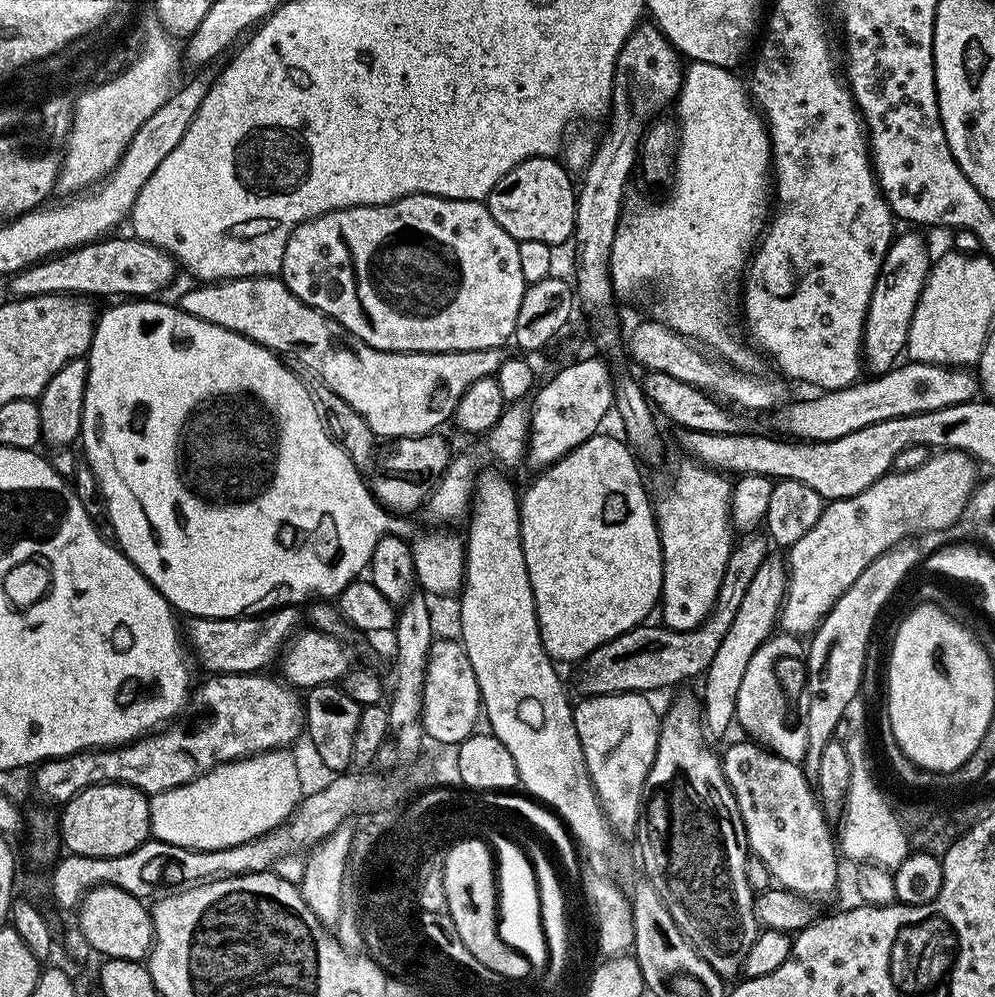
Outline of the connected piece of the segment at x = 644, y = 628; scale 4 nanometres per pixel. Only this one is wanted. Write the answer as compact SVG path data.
M747 533L741 540L741 543L739 541L733 547L727 560L727 568L723 572L715 606L702 624L676 629L662 624L643 624L596 647L585 657L582 664L585 668L582 674L584 694L608 695L628 691L650 694L652 690L676 684L692 676L703 675L730 630L746 589L770 552L769 539L763 533Z

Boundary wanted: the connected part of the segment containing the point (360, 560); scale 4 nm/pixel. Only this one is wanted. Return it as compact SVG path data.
M132 298L127 302L116 302L113 308L108 308L101 314L100 318L95 321L95 332L93 334L92 347L86 355L88 362L88 381L84 387L84 409L82 410L82 422L80 423L79 443L84 443L83 459L92 468L92 472L96 475L97 482L100 484L101 492L105 495L106 506L109 507L107 521L113 524L115 543L121 552L130 558L130 562L138 569L152 585L159 590L169 604L177 613L183 614L185 617L195 618L205 616L206 618L226 618L227 616L243 616L251 613L259 606L263 600L271 598L275 592L281 592L284 596L293 596L296 600L308 600L313 598L336 598L339 597L341 590L347 584L357 579L369 567L371 555L374 554L374 548L378 545L379 540L385 534L389 533L393 517L390 515L389 509L385 508L375 496L372 495L372 489L367 479L363 480L361 469L356 467L356 463L344 453L344 449L332 439L328 432L328 427L324 425L324 418L320 414L320 405L314 392L311 392L286 365L277 353L271 352L269 348L263 348L261 344L255 344L253 340L249 340L247 336L226 330L217 324L211 324L205 320L194 318L190 314L183 312L179 306L172 308L168 304L159 304L156 298Z

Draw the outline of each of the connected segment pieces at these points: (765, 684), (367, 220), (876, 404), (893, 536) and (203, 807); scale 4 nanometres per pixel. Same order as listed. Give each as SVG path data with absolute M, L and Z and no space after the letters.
M761 646L750 658L742 684L738 688L735 723L741 724L749 732L747 735L769 752L800 762L806 754L807 730L799 719L796 721L796 716L788 705L790 698L775 677L775 660L776 656L768 646Z
M407 196L389 204L378 206L354 206L339 208L311 220L303 220L288 235L286 250L282 254L282 266L278 276L285 286L298 298L314 310L336 320L349 337L361 344L368 344L380 352L461 352L462 350L486 350L507 345L507 340L516 331L518 306L522 304L522 294L526 281L522 274L522 258L518 258L519 243L490 214L487 203L478 200L447 200L441 196Z
M915 362L902 364L886 373L861 379L849 388L821 391L813 400L785 403L775 413L776 424L782 430L780 432L789 432L789 437L799 441L834 440L886 419L942 410L944 407L971 401L977 395L977 377L963 367Z
M940 450L914 470L888 471L858 496L831 501L811 530L787 549L788 587L779 627L792 636L815 633L836 599L852 587L870 562L912 538L915 532L951 529L978 484L975 467L966 452Z
M273 750L246 756L243 760L229 760L226 764L219 764L216 768L203 772L197 780L155 793L148 801L151 835L174 846L192 848L196 852L213 852L257 840L260 836L273 832L295 812L302 799L300 772L292 765L292 760L286 753L284 750Z

